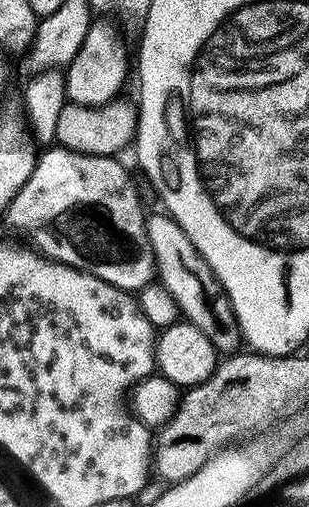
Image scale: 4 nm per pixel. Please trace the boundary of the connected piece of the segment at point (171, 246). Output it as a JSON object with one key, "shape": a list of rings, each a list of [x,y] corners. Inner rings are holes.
{"shape":[[[150,214],[145,220],[149,244],[157,259],[156,278],[167,289],[167,293],[171,293],[184,322],[195,325],[195,329],[202,331],[218,352],[236,352],[240,348],[237,346],[242,346],[243,343],[241,330],[237,328],[237,318],[220,281],[172,215],[160,214]]]}

